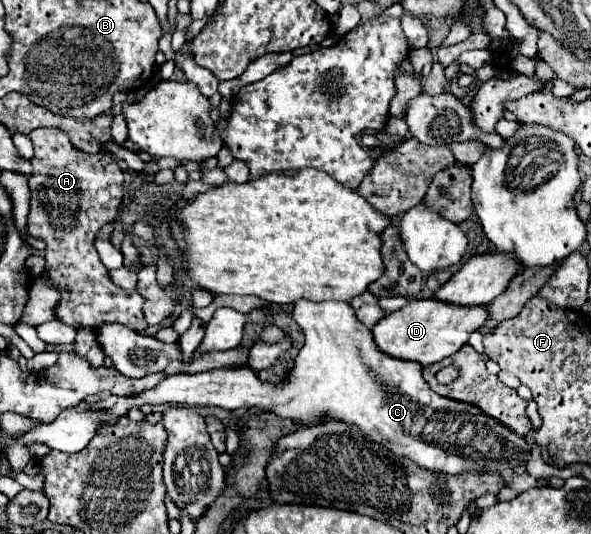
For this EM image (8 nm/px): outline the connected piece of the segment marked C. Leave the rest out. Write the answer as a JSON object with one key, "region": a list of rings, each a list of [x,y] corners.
{"region":[[[296,301],[294,311],[292,311],[294,321],[298,327],[304,331],[304,347],[300,349],[292,371],[288,373],[286,381],[280,381],[276,385],[264,383],[252,373],[248,367],[240,369],[214,369],[198,375],[170,375],[160,385],[146,389],[144,393],[136,393],[132,397],[120,397],[114,407],[104,409],[104,411],[76,411],[74,407],[64,409],[52,423],[42,423],[18,437],[20,445],[30,447],[32,443],[44,443],[54,451],[64,451],[64,453],[78,453],[82,451],[90,439],[96,435],[98,429],[106,425],[114,425],[120,417],[128,415],[132,407],[142,407],[142,405],[212,405],[212,407],[222,407],[228,411],[240,409],[240,407],[256,407],[256,409],[266,409],[276,413],[282,419],[302,419],[302,421],[316,421],[318,417],[332,417],[344,423],[354,423],[358,425],[368,439],[386,445],[392,453],[404,455],[418,463],[420,467],[432,471],[432,473],[462,473],[462,471],[498,471],[506,479],[506,485],[516,489],[516,491],[528,491],[538,485],[538,481],[528,475],[516,475],[514,465],[522,463],[530,455],[530,445],[526,439],[518,437],[510,429],[506,429],[502,423],[496,419],[484,415],[478,407],[460,403],[454,399],[440,397],[434,393],[426,381],[422,379],[422,365],[412,363],[412,361],[400,361],[396,357],[388,357],[386,353],[380,353],[380,349],[374,345],[372,331],[362,325],[354,313],[354,309],[348,303],[340,301]]]}

